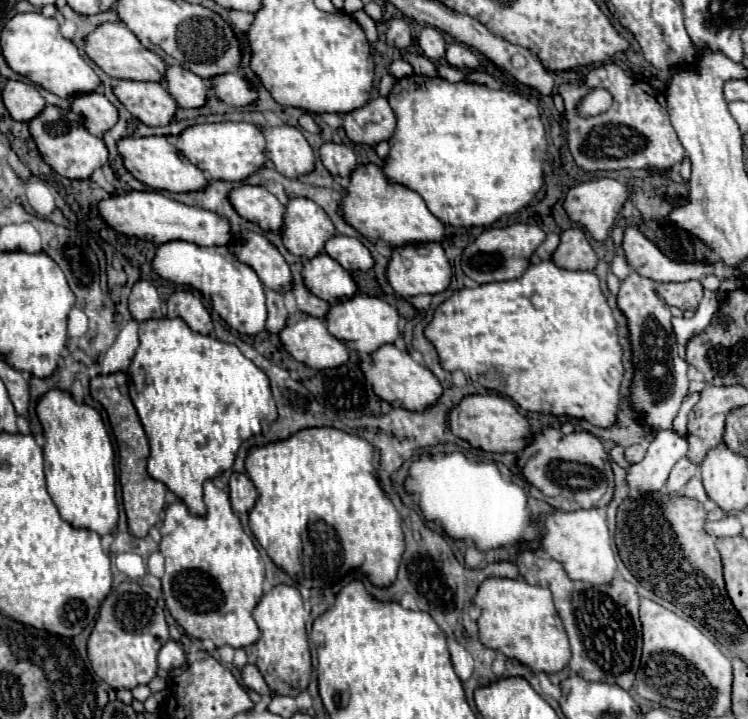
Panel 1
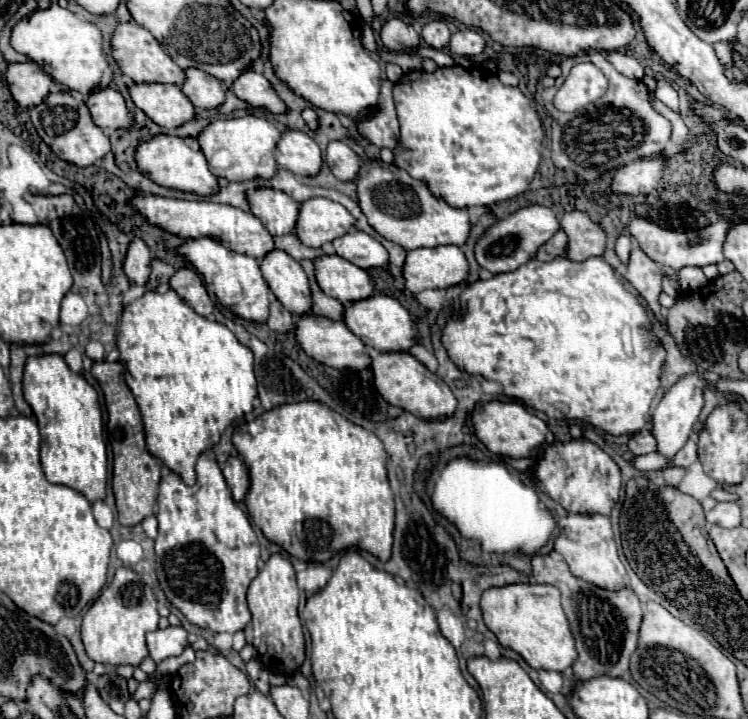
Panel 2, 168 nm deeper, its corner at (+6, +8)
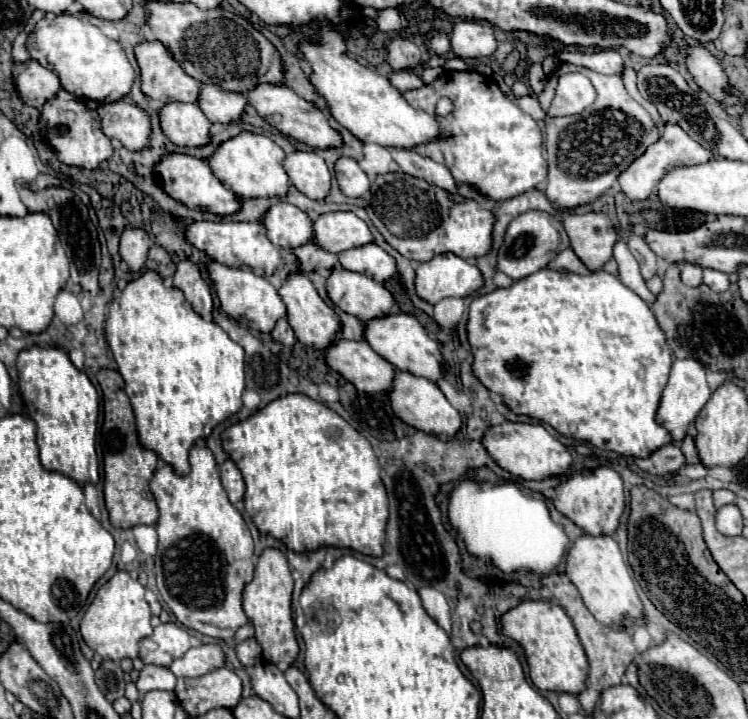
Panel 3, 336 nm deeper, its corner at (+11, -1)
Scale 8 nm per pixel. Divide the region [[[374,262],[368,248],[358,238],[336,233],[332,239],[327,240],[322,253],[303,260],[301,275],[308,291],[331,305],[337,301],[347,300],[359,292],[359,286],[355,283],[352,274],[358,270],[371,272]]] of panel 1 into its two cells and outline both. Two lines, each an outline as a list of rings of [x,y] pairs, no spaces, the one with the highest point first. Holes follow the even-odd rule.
[[[336,233],[327,240],[324,251],[351,274],[358,270],[371,272],[375,265],[368,248],[358,238],[351,236]]]
[[[326,251],[303,260],[301,275],[308,291],[328,305],[347,300],[359,292],[352,274],[330,258]]]

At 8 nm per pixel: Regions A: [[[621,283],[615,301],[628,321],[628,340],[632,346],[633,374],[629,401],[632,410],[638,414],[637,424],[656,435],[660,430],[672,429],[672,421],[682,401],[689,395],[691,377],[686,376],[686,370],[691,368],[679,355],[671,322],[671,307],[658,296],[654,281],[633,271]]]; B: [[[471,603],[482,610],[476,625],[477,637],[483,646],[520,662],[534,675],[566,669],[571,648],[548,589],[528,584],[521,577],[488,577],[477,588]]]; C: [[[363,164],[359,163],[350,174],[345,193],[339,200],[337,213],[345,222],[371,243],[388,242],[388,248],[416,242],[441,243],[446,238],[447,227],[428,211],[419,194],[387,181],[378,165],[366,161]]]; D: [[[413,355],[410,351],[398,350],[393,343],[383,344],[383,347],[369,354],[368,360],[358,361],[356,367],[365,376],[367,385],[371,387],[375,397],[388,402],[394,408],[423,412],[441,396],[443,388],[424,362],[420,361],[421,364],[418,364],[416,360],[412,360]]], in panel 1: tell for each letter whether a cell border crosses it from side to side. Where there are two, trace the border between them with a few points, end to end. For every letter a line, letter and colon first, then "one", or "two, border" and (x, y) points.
A: one
B: one
C: one
D: one

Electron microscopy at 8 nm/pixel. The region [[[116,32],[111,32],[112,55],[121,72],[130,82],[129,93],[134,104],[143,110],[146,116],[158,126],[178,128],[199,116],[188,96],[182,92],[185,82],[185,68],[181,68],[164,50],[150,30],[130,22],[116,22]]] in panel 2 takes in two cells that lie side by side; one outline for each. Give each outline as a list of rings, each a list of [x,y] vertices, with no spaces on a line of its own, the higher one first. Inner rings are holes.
[[[135,20],[130,22],[116,22],[116,32],[111,32],[112,55],[118,63],[121,72],[132,83],[143,84],[174,84],[183,86],[185,82],[185,68],[181,68],[174,59],[164,50],[160,42],[156,40],[150,30],[146,30],[137,24]]]
[[[130,83],[129,93],[134,104],[164,128],[178,128],[199,116],[182,88],[174,84]]]

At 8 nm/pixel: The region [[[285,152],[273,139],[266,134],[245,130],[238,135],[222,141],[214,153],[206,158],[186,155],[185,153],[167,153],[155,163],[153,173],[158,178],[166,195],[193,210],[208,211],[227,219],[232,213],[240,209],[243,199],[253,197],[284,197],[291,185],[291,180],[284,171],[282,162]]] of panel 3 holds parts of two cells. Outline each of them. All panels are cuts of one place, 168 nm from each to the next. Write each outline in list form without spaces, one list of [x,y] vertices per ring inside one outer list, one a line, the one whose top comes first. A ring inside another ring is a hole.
[[[245,130],[222,141],[206,160],[213,176],[241,200],[253,197],[284,197],[291,185],[291,180],[282,166],[285,154],[281,146],[266,134]]]
[[[181,152],[167,153],[155,163],[152,171],[162,184],[165,194],[190,209],[208,211],[225,219],[240,209],[241,199],[213,176],[206,158],[197,158]]]

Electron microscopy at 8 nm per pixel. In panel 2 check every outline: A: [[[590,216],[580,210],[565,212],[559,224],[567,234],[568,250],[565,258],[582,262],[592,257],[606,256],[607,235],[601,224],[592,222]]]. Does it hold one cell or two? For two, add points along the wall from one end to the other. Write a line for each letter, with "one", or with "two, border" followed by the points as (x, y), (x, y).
A: one

